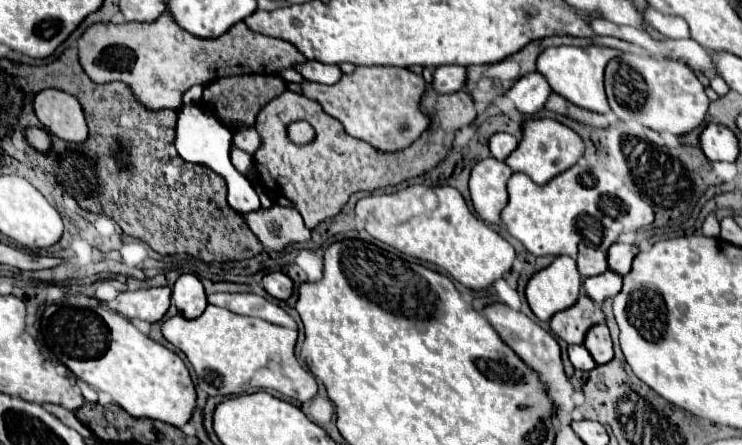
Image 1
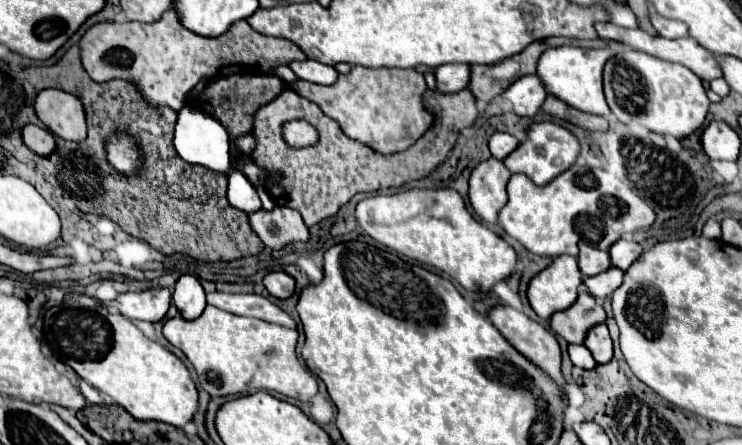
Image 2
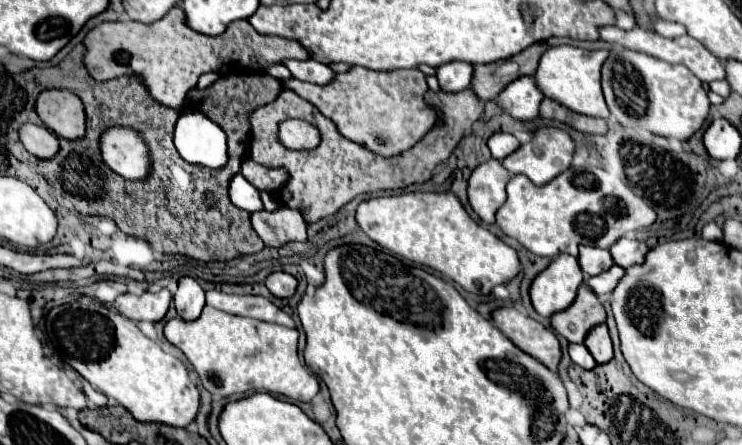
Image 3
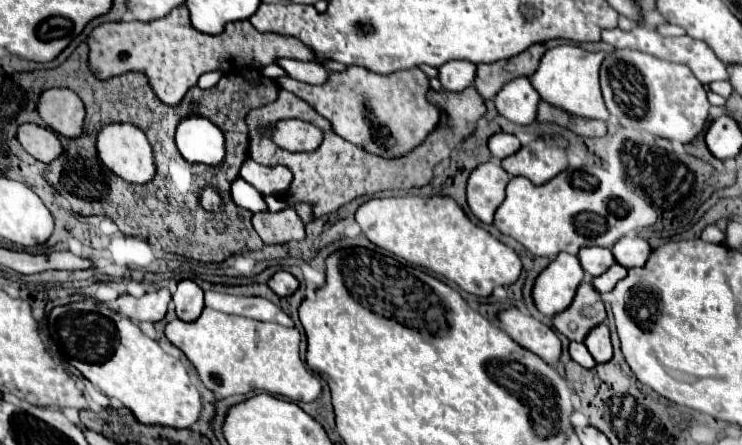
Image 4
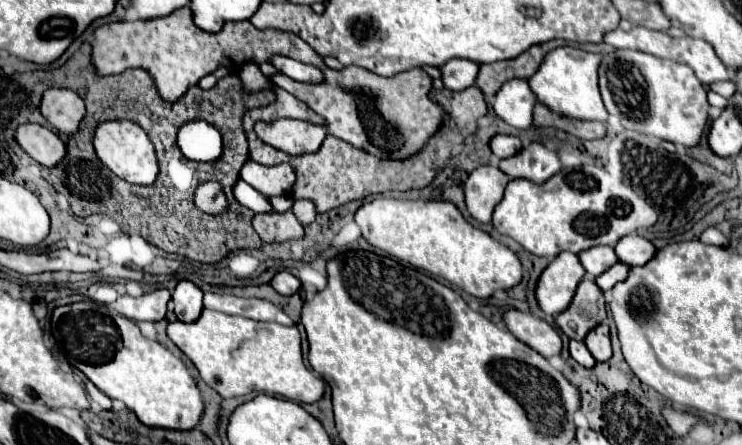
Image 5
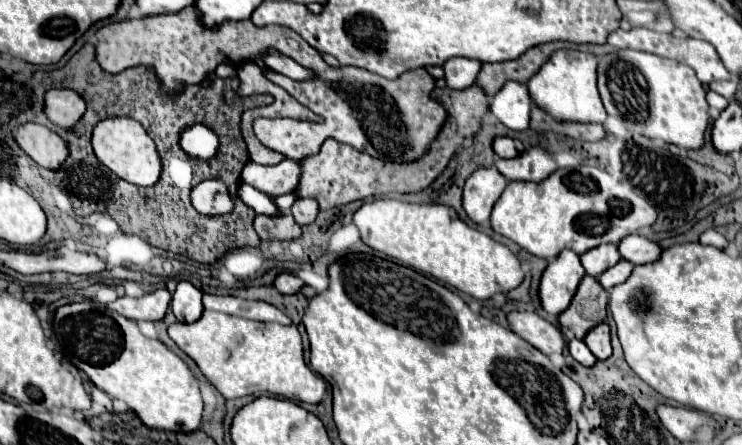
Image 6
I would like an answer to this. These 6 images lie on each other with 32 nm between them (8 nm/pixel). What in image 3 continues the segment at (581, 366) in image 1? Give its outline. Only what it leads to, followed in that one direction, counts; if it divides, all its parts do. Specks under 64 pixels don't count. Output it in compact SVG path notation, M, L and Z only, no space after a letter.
M570 344L568 352L570 352L570 358L572 358L574 364L578 364L578 366L582 366L586 370L592 370L596 366L592 354L588 352L588 348L584 344Z

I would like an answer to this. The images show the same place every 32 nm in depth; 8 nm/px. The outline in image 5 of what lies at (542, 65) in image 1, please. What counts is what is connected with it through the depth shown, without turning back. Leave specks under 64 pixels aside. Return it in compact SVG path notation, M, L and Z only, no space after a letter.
M560 46L546 54L538 72L528 80L532 92L536 92L538 102L548 104L554 112L564 112L564 116L572 116L578 120L608 120L608 112L604 108L600 90L598 90L598 66L602 54L590 54L580 48Z

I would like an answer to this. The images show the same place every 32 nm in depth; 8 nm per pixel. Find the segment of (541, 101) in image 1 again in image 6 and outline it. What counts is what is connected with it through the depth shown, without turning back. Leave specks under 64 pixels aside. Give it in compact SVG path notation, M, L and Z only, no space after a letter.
M510 80L504 88L494 96L490 104L490 112L512 130L526 130L530 126L530 110L532 96L526 84L518 84Z

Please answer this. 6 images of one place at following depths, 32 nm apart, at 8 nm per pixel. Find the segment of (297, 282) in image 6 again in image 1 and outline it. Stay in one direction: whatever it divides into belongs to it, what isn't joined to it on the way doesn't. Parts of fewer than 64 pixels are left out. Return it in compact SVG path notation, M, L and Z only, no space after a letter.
M272 272L262 278L264 290L276 300L288 300L292 296L292 280L282 272Z

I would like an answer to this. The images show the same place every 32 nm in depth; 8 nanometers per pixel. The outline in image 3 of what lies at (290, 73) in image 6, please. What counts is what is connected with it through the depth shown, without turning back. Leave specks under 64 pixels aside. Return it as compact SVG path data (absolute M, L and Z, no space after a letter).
M286 60L284 66L288 66L288 70L292 72L292 76L296 80L304 80L304 82L312 82L312 84L330 84L334 80L334 70L326 64L320 64L316 60Z

